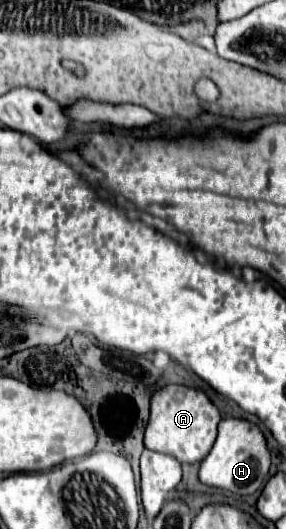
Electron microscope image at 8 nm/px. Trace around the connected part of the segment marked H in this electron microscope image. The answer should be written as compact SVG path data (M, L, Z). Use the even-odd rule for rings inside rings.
M224 418L218 424L218 438L210 450L210 456L200 464L200 480L208 486L220 486L224 490L230 490L230 494L244 498L254 494L262 486L264 478L268 476L268 468L270 452L262 430L248 420Z

